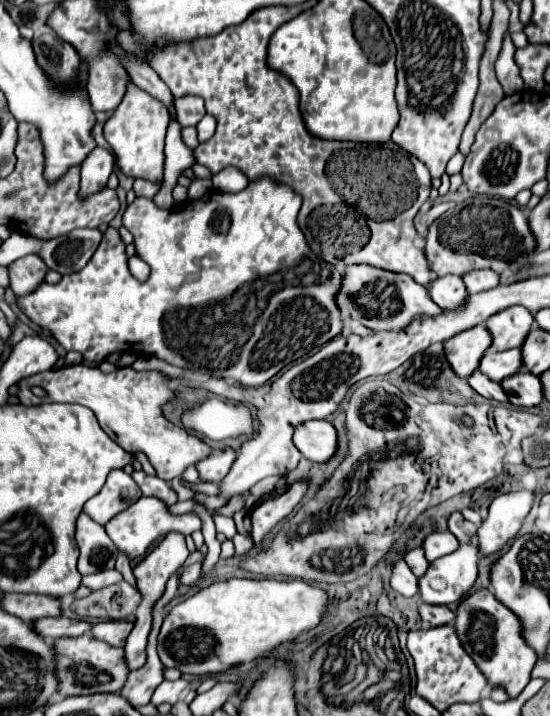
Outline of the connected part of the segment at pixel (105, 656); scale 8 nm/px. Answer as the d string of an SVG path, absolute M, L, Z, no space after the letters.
M92 634L76 640L56 640L56 656L60 656L60 694L82 696L96 692L120 692L128 680L130 668L124 660L124 648L114 648Z

